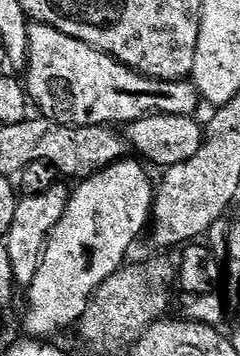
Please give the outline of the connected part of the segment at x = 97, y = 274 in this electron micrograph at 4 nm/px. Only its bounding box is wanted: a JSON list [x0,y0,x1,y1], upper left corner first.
[24,158,154,338]

